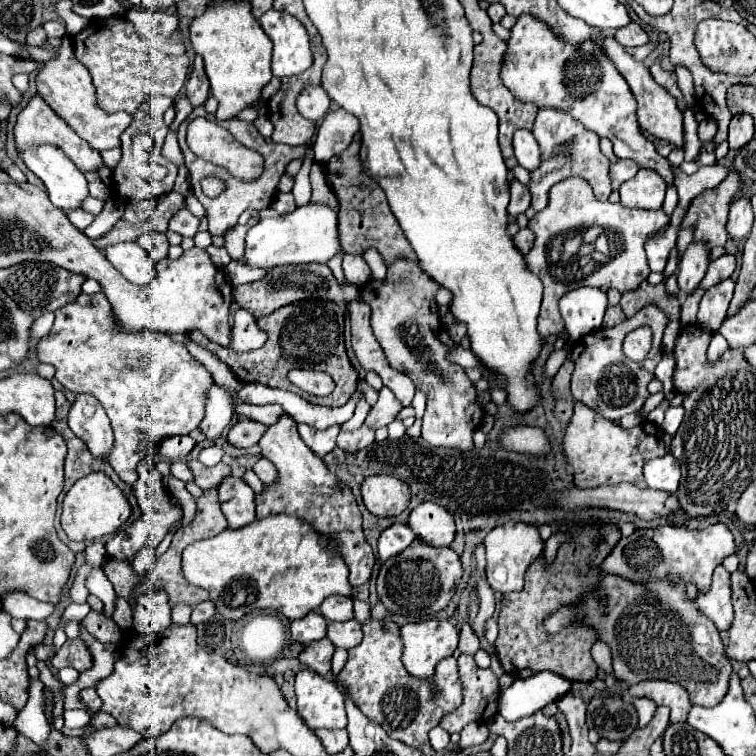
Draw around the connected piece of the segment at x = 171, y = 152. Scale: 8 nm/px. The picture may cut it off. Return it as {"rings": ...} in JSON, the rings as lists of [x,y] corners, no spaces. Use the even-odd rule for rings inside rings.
{"rings":[[[169,132],[167,138],[165,138],[165,146],[163,146],[163,156],[167,160],[171,160],[175,166],[181,166],[185,164],[185,158],[183,158],[183,152],[177,144],[177,134],[175,132]]]}

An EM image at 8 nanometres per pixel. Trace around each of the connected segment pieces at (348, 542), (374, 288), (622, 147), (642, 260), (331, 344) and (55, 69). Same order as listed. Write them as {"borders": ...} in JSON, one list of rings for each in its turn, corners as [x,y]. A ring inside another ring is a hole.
{"borders":[[[[283,414],[275,424],[267,426],[265,434],[259,440],[261,454],[269,458],[279,470],[279,482],[257,494],[257,518],[267,518],[275,514],[289,514],[309,522],[319,534],[333,534],[339,540],[339,552],[349,566],[349,582],[351,586],[361,586],[371,578],[371,568],[375,564],[375,556],[365,536],[361,534],[361,512],[355,502],[355,496],[349,488],[333,490],[333,484],[339,482],[335,474],[327,470],[323,460],[315,456],[309,446],[297,434],[297,422]]],[[[397,260],[393,266],[389,266],[387,278],[383,282],[371,280],[363,292],[365,292],[365,302],[371,306],[373,334],[379,340],[381,348],[385,350],[387,362],[399,372],[405,372],[413,380],[417,390],[425,392],[427,410],[423,416],[423,434],[421,434],[423,440],[429,442],[431,446],[451,446],[451,448],[467,452],[467,450],[473,450],[473,432],[479,428],[481,418],[485,416],[485,410],[477,402],[477,388],[469,380],[467,372],[459,364],[447,358],[449,352],[457,346],[457,342],[451,340],[447,328],[439,320],[437,304],[433,302],[437,290],[439,290],[437,282],[433,282],[433,278],[429,278],[429,274],[425,274],[419,266],[407,260],[401,260],[401,262]]],[[[521,14],[507,40],[501,80],[517,100],[533,102],[539,108],[555,108],[569,114],[587,130],[599,134],[601,138],[609,138],[619,158],[631,158],[639,166],[653,168],[665,178],[665,182],[673,184],[675,166],[671,166],[671,162],[657,152],[655,144],[651,144],[641,134],[635,116],[635,98],[627,82],[621,78],[619,70],[615,70],[613,62],[609,62],[609,56],[605,50],[601,50],[601,46],[597,46],[597,42],[585,40],[581,46],[573,46],[571,42],[557,38],[551,26],[545,26],[545,22],[539,18]]],[[[567,178],[567,180],[561,180],[557,182],[551,192],[549,192],[549,204],[543,212],[535,214],[527,228],[533,230],[535,234],[535,246],[531,248],[531,252],[525,256],[525,262],[527,262],[527,268],[537,274],[545,286],[543,290],[543,306],[541,306],[541,312],[539,312],[539,320],[537,320],[537,332],[541,338],[549,336],[549,334],[557,334],[563,330],[563,320],[559,318],[559,298],[563,294],[567,294],[569,290],[573,288],[579,288],[579,286],[595,286],[595,288],[615,288],[619,290],[621,294],[625,292],[633,292],[639,288],[639,284],[647,278],[647,274],[651,272],[649,270],[649,264],[643,244],[647,240],[647,234],[649,232],[655,232],[655,230],[661,230],[665,224],[669,222],[669,218],[665,216],[663,210],[635,210],[635,208],[625,208],[621,204],[611,204],[611,202],[601,202],[599,198],[595,198],[593,194],[593,188],[583,180],[583,178]],[[577,226],[601,226],[605,228],[607,232],[615,232],[621,240],[621,246],[619,250],[615,252],[615,256],[607,262],[607,264],[601,264],[597,266],[589,276],[585,276],[583,280],[575,280],[575,282],[569,282],[569,284],[563,284],[563,282],[557,282],[551,274],[549,274],[549,268],[547,268],[547,246],[549,242],[559,236],[559,234],[565,234],[567,230],[573,230]]],[[[301,300],[287,306],[277,308],[269,316],[259,318],[259,326],[267,332],[267,342],[259,350],[251,352],[235,352],[231,348],[219,346],[211,340],[207,340],[201,332],[193,332],[191,338],[195,344],[207,348],[213,352],[221,362],[225,362],[235,376],[241,382],[259,382],[271,388],[289,390],[295,392],[295,386],[287,380],[289,368],[311,368],[311,370],[323,370],[335,380],[335,390],[327,398],[321,398],[319,404],[323,406],[343,406],[347,398],[351,396],[355,382],[357,382],[357,370],[353,368],[345,340],[343,340],[343,326],[345,326],[345,310],[335,302],[325,300]]],[[[69,36],[63,38],[63,44],[55,50],[55,58],[47,60],[41,66],[41,70],[37,72],[37,92],[55,110],[57,116],[61,116],[83,140],[89,142],[91,148],[95,148],[99,152],[109,150],[109,148],[119,148],[121,146],[119,136],[133,120],[133,114],[129,114],[129,112],[105,114],[105,112],[97,110],[91,74],[81,62],[77,62]]]]}

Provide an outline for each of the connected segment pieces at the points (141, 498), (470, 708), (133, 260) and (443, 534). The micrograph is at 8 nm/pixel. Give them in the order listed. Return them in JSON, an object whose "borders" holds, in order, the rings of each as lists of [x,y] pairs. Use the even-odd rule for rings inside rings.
{"borders":[[[[151,456],[143,458],[139,464],[137,464],[137,482],[133,484],[133,492],[135,492],[135,498],[137,498],[137,504],[141,508],[141,516],[139,520],[135,520],[127,532],[123,536],[113,536],[105,548],[107,548],[107,556],[109,558],[117,558],[117,560],[123,560],[123,562],[131,562],[135,558],[135,554],[145,548],[145,546],[159,546],[159,542],[165,538],[165,534],[169,532],[169,528],[173,526],[173,522],[177,522],[177,518],[183,518],[183,512],[179,506],[173,506],[171,502],[171,492],[167,490],[167,486],[163,484],[163,476],[157,472],[155,468],[155,462],[151,460]]],[[[465,654],[459,656],[457,664],[463,684],[463,704],[457,710],[445,714],[445,718],[441,718],[439,722],[439,726],[449,734],[461,732],[469,722],[487,722],[489,718],[493,718],[497,714],[499,700],[499,682],[489,668],[481,670],[475,664],[473,656]]],[[[119,242],[105,246],[105,258],[117,268],[131,284],[143,286],[155,278],[155,262],[137,242]]],[[[423,502],[409,514],[411,530],[415,536],[431,546],[449,546],[455,538],[453,516],[433,502]]]]}

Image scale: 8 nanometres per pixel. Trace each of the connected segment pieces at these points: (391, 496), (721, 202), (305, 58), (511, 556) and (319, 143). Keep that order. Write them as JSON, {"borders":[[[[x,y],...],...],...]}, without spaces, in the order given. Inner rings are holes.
{"borders":[[[[393,476],[365,478],[361,494],[367,510],[373,516],[399,516],[409,506],[409,486]]],[[[731,172],[717,188],[703,190],[699,198],[689,204],[689,210],[681,222],[683,228],[693,228],[693,242],[703,240],[709,248],[725,246],[727,210],[737,194],[743,194],[743,182],[737,172]]],[[[271,8],[259,22],[273,42],[273,76],[295,76],[311,66],[313,52],[309,34],[295,16]]],[[[509,522],[493,528],[485,536],[487,548],[487,580],[495,592],[515,592],[523,588],[523,576],[527,568],[541,556],[543,538],[537,532],[537,526],[525,522]]],[[[337,108],[329,112],[325,120],[321,122],[317,136],[315,136],[315,144],[313,144],[315,160],[329,162],[333,154],[343,152],[349,146],[357,130],[359,130],[359,120],[347,110]]]]}

